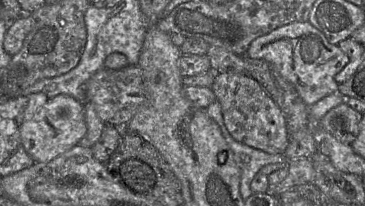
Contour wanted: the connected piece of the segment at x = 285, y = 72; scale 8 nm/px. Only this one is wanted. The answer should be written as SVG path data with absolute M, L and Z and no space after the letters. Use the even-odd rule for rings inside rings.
M308 21L293 22L254 39L246 55L269 62L295 87L307 106L312 106L320 99L339 91L335 76L349 62L348 55L338 45L329 43L324 34Z

